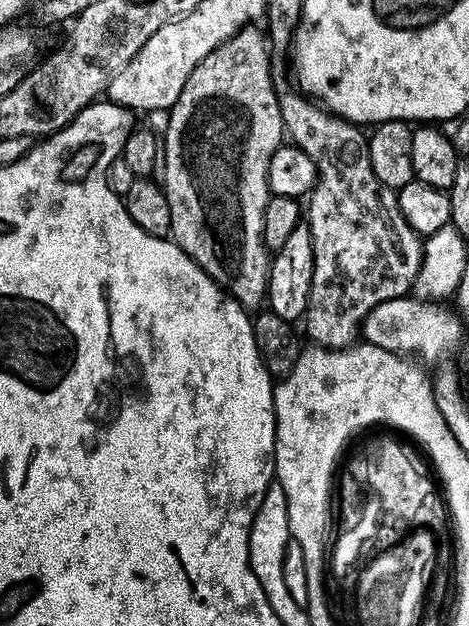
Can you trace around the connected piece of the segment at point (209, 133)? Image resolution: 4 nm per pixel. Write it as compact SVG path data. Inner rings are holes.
M251 24L238 31L225 42L216 47L196 68L192 68L192 76L184 80L184 88L176 100L176 104L168 111L170 119L166 122L166 138L160 142L160 177L161 185L168 196L168 208L172 212L172 228L170 233L173 241L178 247L198 265L198 269L206 273L219 288L225 290L230 297L235 298L247 311L254 312L266 302L266 281L270 275L271 251L267 250L266 243L262 240L262 229L264 228L264 212L272 197L270 193L270 181L268 180L268 168L272 164L272 156L276 148L283 145L284 127L280 116L280 100L278 90L274 81L275 75L272 73L272 54L268 49L268 38L261 29L258 31L257 25Z

